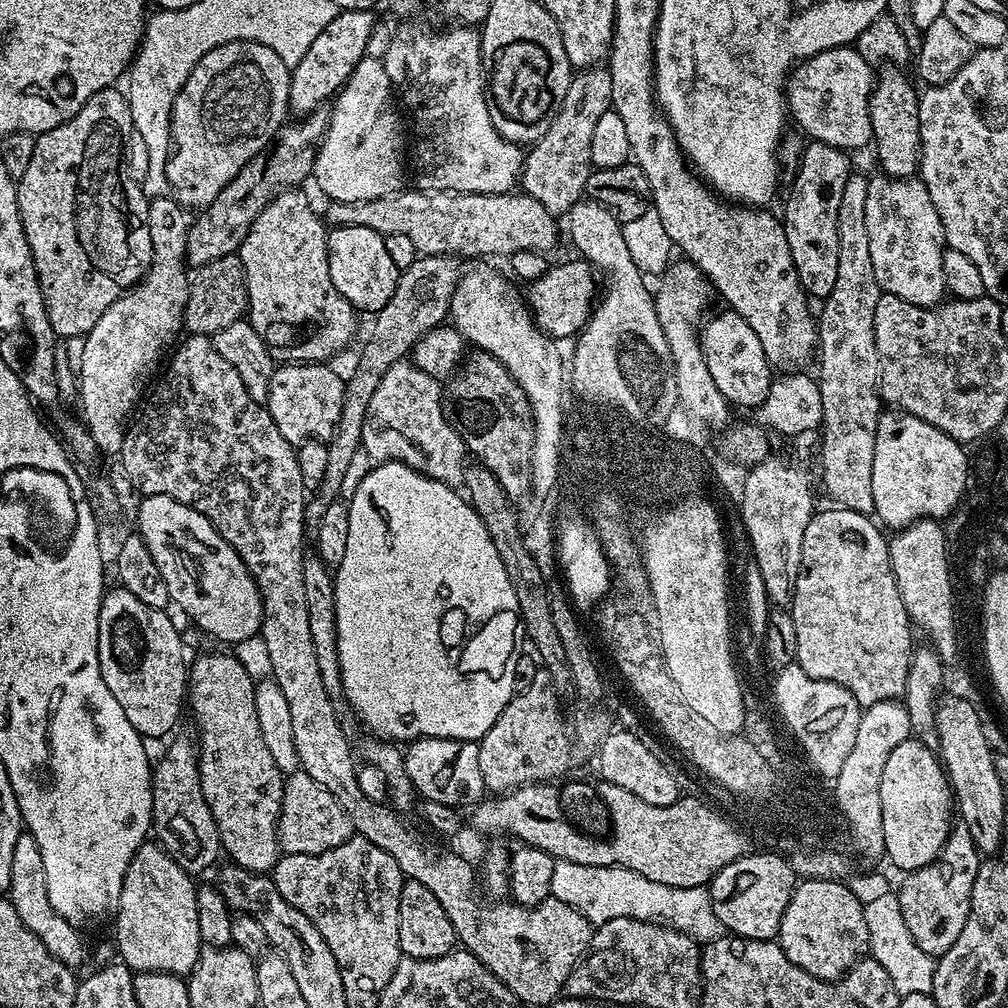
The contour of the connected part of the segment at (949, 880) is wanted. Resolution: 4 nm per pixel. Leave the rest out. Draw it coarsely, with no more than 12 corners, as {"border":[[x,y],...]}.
{"border":[[953,823],[898,895],[910,937],[938,958],[962,934],[982,853]]}

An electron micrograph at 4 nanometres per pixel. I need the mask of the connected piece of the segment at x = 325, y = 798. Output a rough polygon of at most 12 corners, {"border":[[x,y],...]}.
{"border":[[303,770],[284,781],[276,833],[287,854],[354,834],[346,810]]}

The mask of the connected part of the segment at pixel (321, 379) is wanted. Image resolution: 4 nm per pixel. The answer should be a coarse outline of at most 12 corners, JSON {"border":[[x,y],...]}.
{"border":[[327,363],[273,367],[266,405],[293,446],[327,442],[345,377]]}

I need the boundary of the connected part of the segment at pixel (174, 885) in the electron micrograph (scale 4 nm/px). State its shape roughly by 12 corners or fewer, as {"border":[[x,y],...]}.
{"border":[[156,842],[134,854],[114,948],[138,972],[200,961],[197,885]]}

